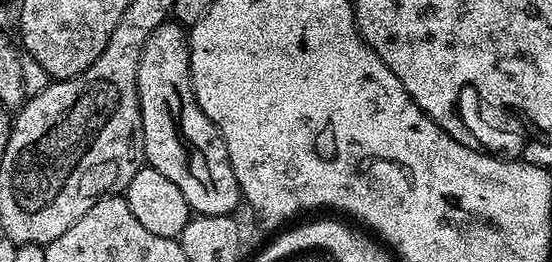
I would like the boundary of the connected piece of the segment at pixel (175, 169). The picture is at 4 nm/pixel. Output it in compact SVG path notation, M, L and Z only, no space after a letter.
M177 21L161 23L144 41L138 66L138 100L142 114L142 140L144 141L145 162L156 168L188 201L191 212L199 215L234 215L239 203L243 202L242 191L238 188L236 173L232 173L232 161L228 157L228 145L216 129L216 125L200 109L194 96L190 80L190 41L188 31Z

